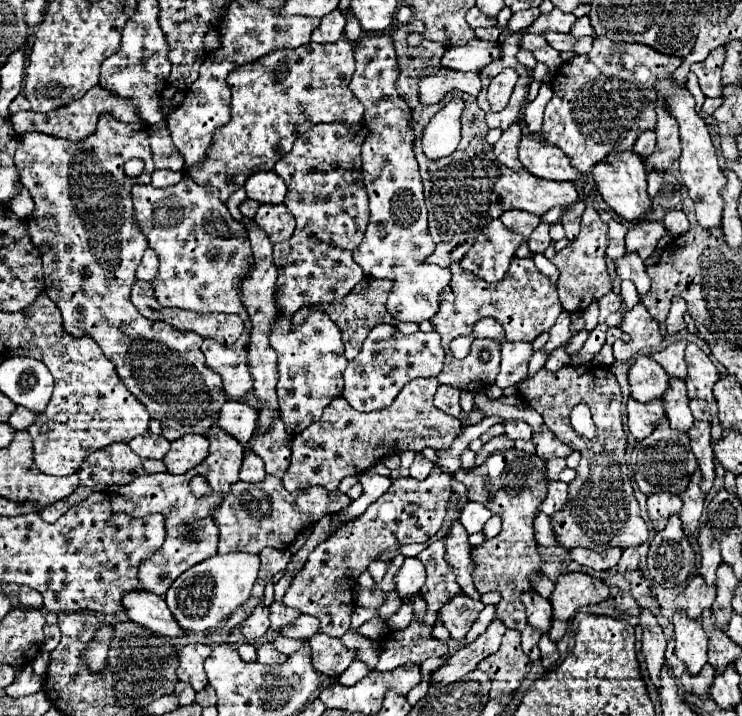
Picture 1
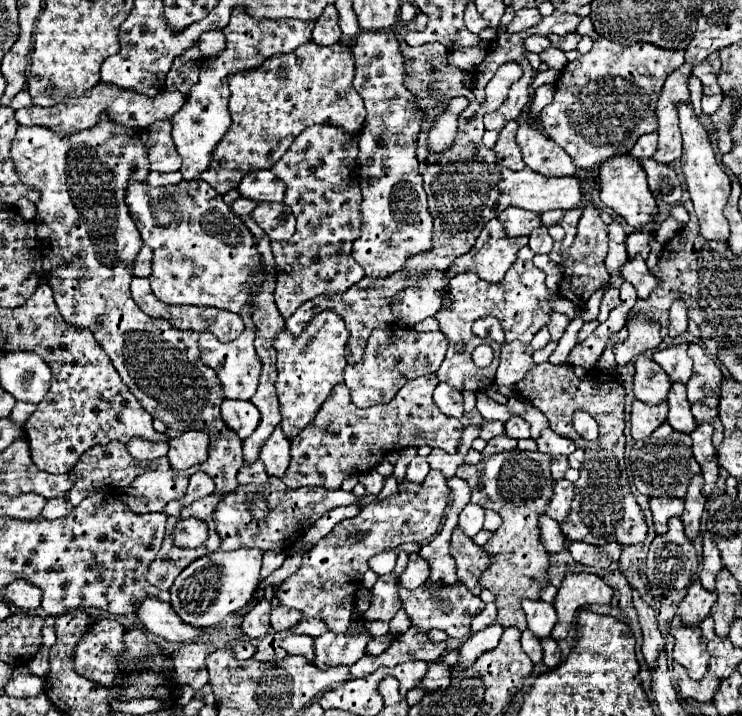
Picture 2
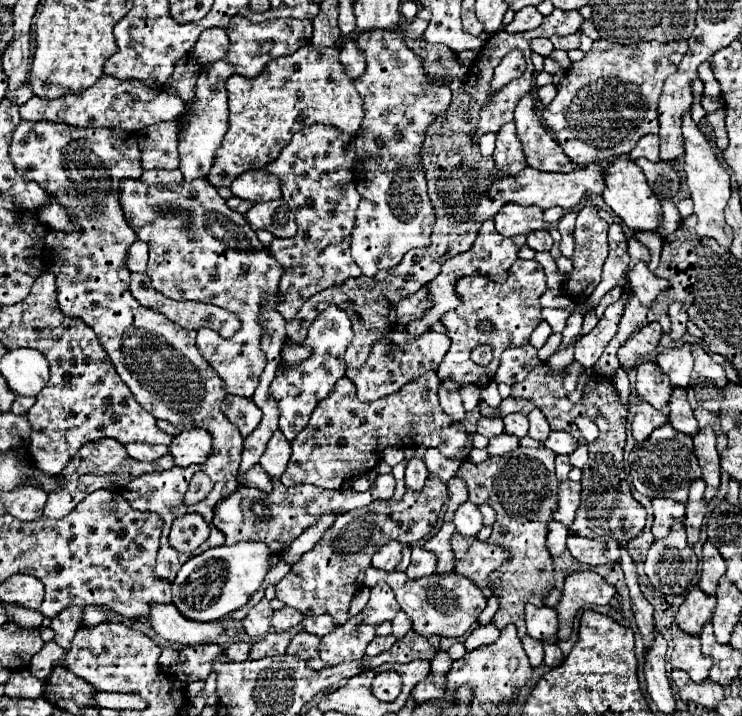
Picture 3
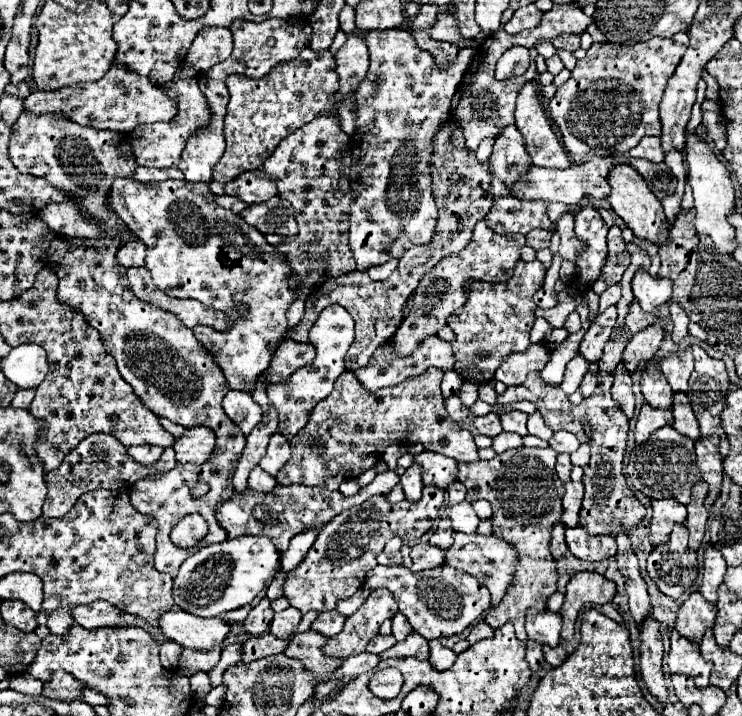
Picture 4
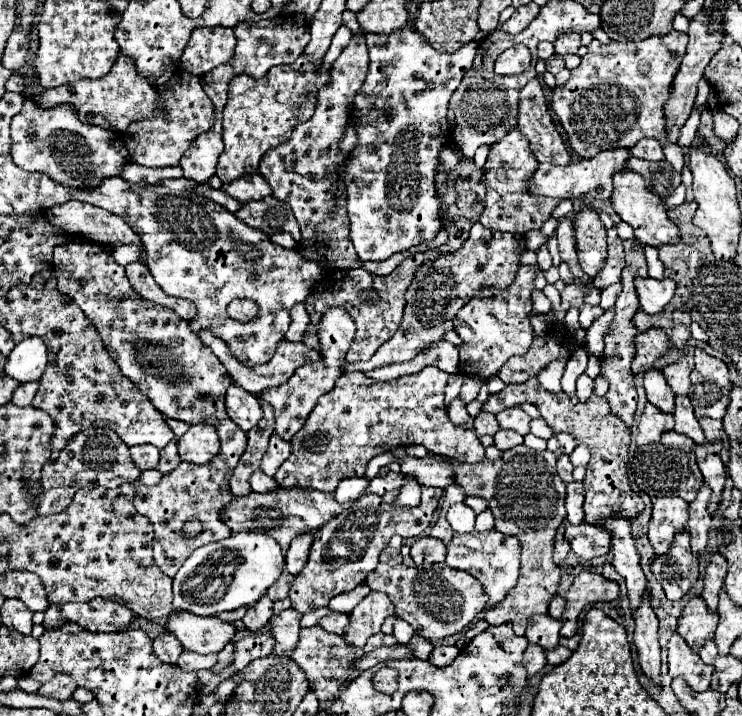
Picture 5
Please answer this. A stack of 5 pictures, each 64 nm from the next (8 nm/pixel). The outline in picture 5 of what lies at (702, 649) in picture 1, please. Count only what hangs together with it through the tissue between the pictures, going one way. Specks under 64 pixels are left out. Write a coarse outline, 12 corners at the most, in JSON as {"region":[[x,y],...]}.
{"region":[[680,634],[668,640],[672,678],[694,692],[710,688],[714,668],[704,664]]}

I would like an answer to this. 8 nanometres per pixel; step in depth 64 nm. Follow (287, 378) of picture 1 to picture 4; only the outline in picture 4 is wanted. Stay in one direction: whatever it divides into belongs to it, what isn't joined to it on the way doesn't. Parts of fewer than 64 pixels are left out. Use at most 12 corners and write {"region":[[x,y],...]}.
{"region":[[338,304],[312,326],[314,362],[268,386],[292,440],[346,370],[354,320]]}

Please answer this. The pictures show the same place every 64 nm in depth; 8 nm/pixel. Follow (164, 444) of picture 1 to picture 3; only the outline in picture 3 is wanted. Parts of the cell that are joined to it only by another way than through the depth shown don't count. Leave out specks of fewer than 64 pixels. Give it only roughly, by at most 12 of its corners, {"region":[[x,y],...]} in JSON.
{"region":[[128,444],[126,452],[140,462],[154,462],[166,446]]}

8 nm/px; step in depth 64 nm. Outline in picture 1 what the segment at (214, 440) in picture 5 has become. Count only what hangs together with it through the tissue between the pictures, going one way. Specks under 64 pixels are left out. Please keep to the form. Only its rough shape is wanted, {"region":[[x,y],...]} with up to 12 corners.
{"region":[[186,434],[164,456],[172,474],[184,474],[208,456],[208,438]]}

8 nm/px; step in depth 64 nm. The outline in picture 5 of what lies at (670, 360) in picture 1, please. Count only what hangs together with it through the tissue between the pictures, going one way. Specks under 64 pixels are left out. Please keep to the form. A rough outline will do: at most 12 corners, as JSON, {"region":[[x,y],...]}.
{"region":[[694,356],[664,366],[666,382],[678,396],[690,390]]}

